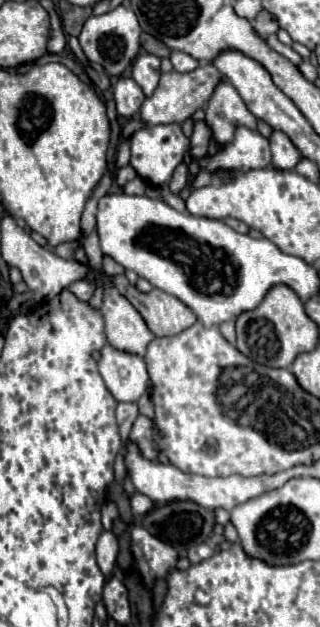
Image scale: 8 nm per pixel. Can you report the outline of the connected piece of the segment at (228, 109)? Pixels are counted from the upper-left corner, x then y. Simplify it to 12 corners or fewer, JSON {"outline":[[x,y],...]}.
{"outline":[[225,78],[205,114],[213,138],[231,142],[237,126],[257,128],[239,92]]}

